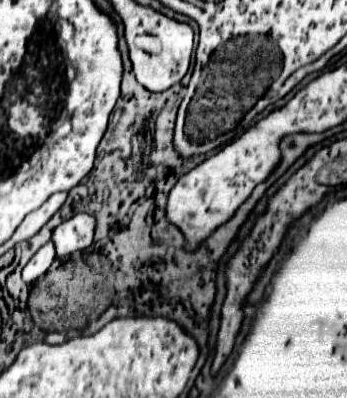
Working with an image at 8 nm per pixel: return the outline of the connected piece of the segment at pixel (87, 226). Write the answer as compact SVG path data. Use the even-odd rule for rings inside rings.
M75 214L71 220L65 220L63 224L59 224L59 228L55 228L53 232L57 258L89 248L93 242L95 226L97 222L91 214Z

